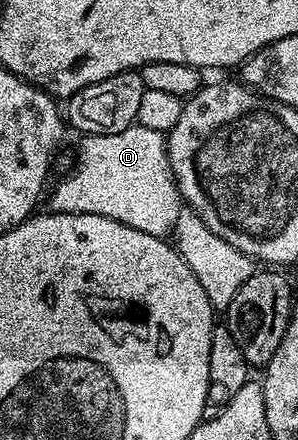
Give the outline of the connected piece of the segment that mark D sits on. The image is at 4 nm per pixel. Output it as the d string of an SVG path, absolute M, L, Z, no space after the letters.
M136 122L121 130L121 134L83 136L80 141L75 169L51 192L50 211L61 214L101 214L101 218L113 218L125 226L133 226L133 230L164 238L170 237L185 205L175 184L175 175L171 172L164 133L149 130Z

